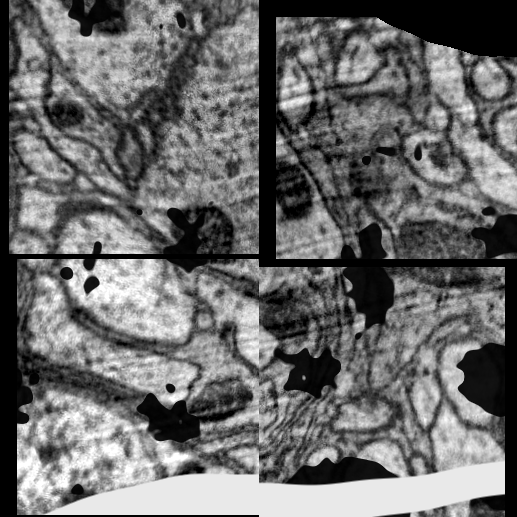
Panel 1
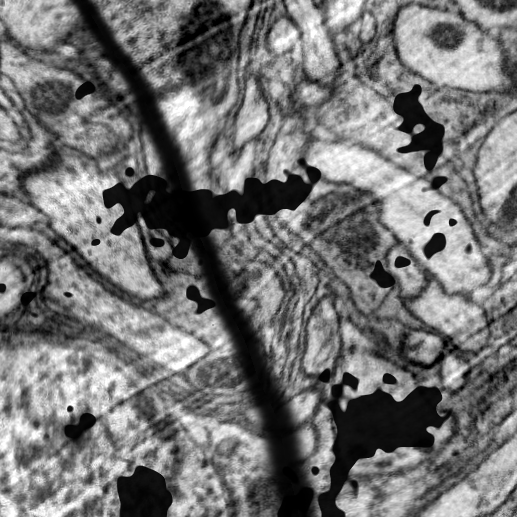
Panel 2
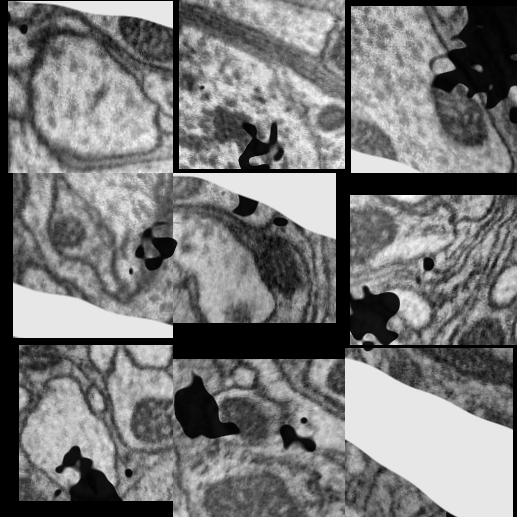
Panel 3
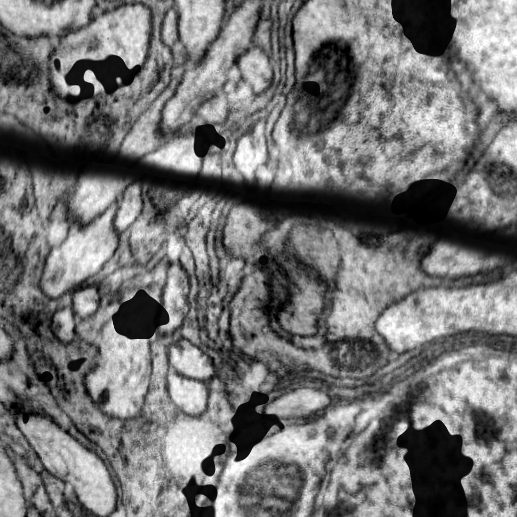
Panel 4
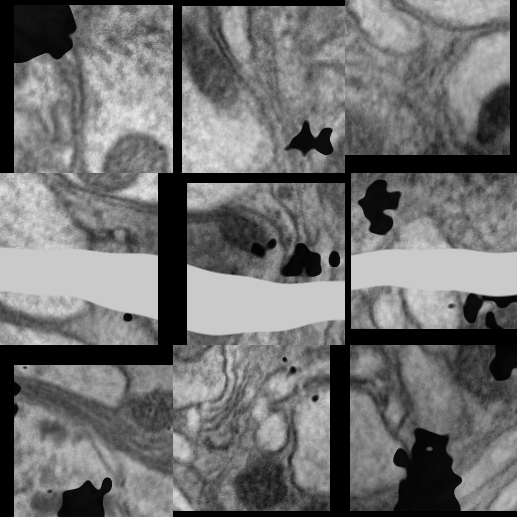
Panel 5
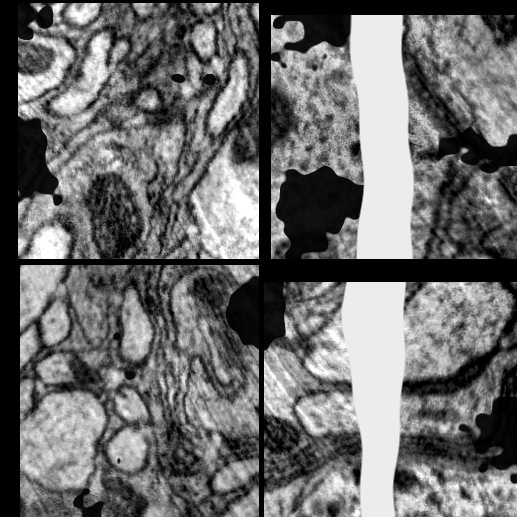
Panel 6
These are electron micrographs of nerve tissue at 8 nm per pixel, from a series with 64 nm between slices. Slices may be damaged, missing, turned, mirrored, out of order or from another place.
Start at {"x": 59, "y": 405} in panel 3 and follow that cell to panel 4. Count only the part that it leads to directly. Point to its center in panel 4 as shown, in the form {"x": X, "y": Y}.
{"x": 117, "y": 385}

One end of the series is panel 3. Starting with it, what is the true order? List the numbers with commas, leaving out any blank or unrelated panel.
3, 1, 5, 6, 2, 4

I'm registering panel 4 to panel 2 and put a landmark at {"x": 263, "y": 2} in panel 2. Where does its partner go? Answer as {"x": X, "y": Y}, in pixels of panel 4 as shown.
{"x": 283, "y": 36}

